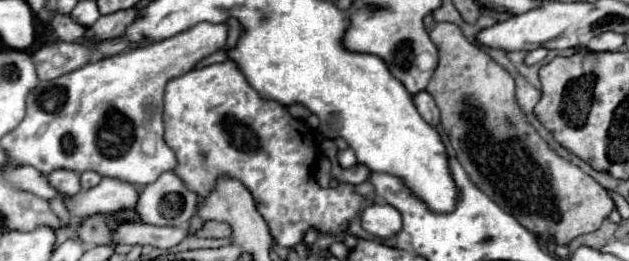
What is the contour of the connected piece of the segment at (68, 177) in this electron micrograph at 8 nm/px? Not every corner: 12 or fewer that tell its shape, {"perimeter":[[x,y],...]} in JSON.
{"perimeter":[[58,169],[50,173],[50,183],[66,195],[82,191],[76,171]]}

